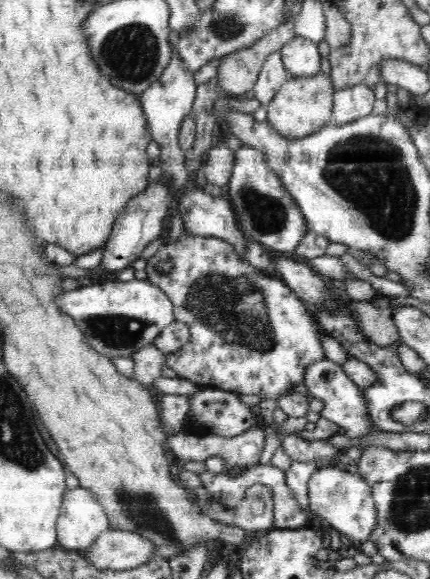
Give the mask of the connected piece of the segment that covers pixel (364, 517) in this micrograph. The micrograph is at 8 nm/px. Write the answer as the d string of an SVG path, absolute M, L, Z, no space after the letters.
M340 464L317 468L308 481L309 507L322 518L326 527L345 535L345 540L357 546L370 540L377 525L377 512L372 488L358 474L347 472Z

